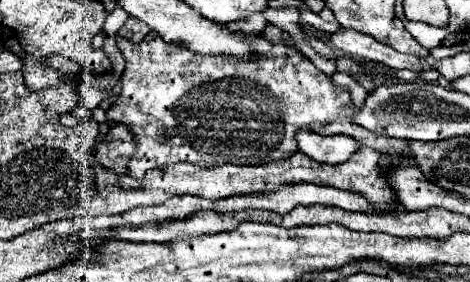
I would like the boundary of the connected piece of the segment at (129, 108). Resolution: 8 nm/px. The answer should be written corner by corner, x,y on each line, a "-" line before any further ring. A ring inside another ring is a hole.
149,32
139,44
117,42
127,64
121,74
121,94
107,110
107,120
127,126
135,136
135,152
127,164
131,178
141,180
147,170
177,162
213,168
223,164
267,164
283,160
299,150
295,134
301,130
321,136
349,134
361,146
367,144
367,140
355,136
361,134
361,128
351,122
353,116
341,116
341,110
351,106
349,88
337,86
331,76
313,66
311,60
293,46
271,44
257,34
248,34
247,42
253,52
251,60
195,54
185,46
163,42
157,32

